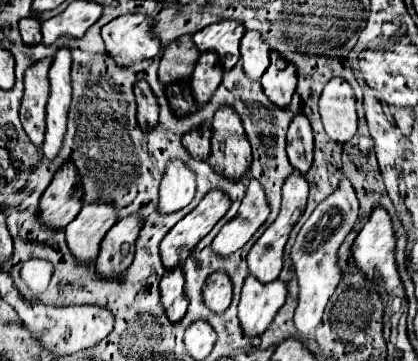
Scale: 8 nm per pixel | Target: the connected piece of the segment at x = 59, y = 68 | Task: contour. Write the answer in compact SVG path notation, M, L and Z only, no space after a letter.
M62 47L50 67L50 97L46 105L46 137L42 153L48 161L54 161L64 143L68 109L72 101L72 81L70 81L72 57L68 47Z

